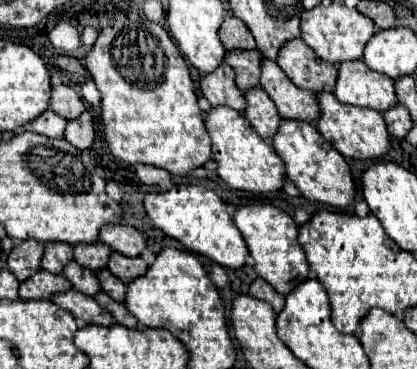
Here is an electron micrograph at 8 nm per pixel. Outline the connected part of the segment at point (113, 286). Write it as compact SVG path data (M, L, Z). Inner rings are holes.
M102 269L96 273L100 285L102 285L102 291L106 291L114 301L118 303L124 303L124 297L126 297L126 285L116 277L112 275L108 269Z

